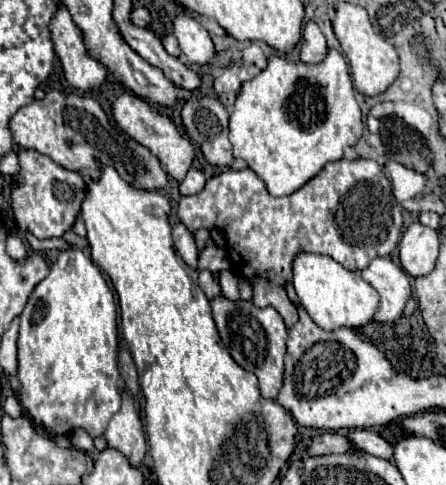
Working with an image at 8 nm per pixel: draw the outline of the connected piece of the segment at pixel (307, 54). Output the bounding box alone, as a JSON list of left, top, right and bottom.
[300,20,326,64]

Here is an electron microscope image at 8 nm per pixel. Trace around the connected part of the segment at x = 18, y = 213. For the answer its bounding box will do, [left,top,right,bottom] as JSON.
[12,150,86,240]

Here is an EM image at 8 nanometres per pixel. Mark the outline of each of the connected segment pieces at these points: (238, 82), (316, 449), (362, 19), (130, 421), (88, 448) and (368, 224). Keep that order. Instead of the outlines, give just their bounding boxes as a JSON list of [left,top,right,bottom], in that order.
[[214,64,260,108],[308,432,356,456],[334,2,398,96],[104,390,146,466],[70,428,94,452],[178,158,402,328]]

